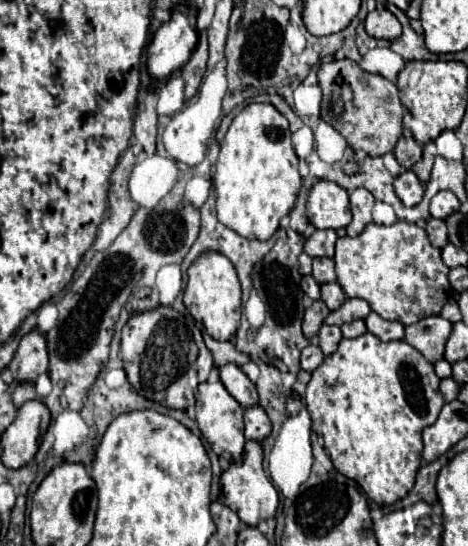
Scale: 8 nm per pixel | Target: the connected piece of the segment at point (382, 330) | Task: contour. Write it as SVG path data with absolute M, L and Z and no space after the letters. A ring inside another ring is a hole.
M371 312L365 318L365 324L367 324L367 330L371 334L375 334L377 338L381 338L383 342L391 342L391 340L401 340L403 338L403 324L401 322L385 320L385 318L381 318L375 312Z

